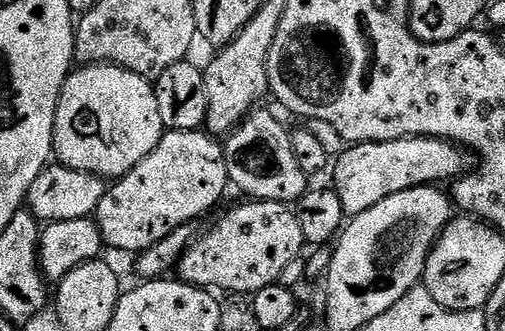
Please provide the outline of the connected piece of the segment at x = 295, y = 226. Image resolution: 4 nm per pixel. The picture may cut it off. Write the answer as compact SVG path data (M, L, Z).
M273 201L243 202L247 203L225 212L184 251L177 268L178 278L182 282L216 292L236 291L239 295L250 297L265 289L265 285L279 282L289 261L304 254L305 240L301 225L288 204Z

